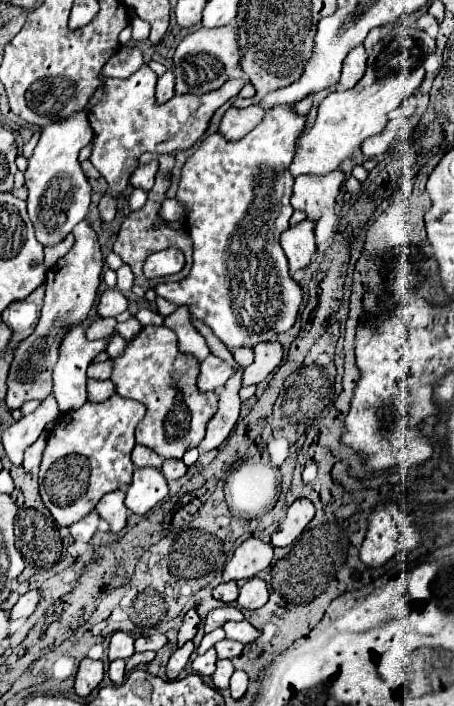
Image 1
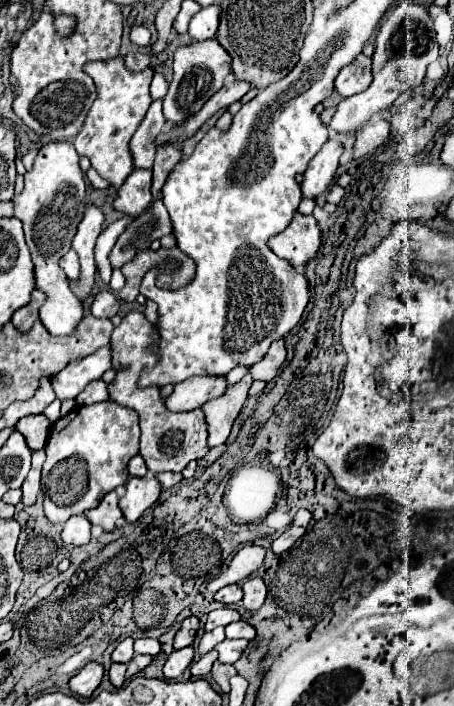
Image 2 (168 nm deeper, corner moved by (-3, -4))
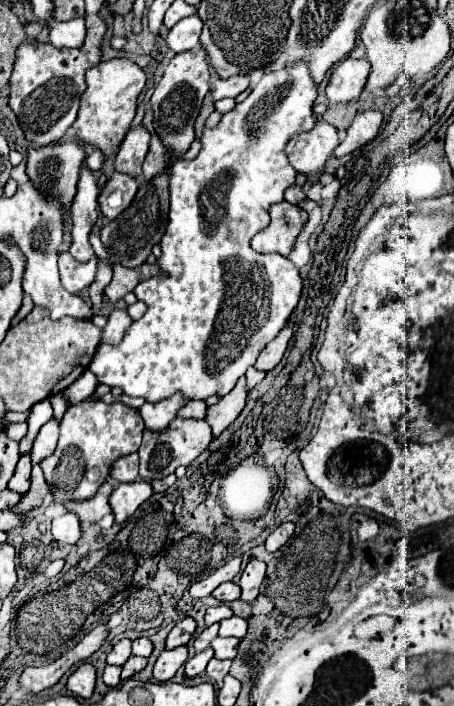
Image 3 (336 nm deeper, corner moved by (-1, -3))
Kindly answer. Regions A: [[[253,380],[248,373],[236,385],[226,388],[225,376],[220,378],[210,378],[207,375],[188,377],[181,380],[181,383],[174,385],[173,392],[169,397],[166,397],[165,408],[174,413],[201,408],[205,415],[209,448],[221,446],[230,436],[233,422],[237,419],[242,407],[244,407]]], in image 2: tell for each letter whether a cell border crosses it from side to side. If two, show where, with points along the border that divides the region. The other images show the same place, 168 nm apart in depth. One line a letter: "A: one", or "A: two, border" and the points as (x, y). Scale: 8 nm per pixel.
A: two, border (226, 388), (222, 394), (211, 398), (199, 407)

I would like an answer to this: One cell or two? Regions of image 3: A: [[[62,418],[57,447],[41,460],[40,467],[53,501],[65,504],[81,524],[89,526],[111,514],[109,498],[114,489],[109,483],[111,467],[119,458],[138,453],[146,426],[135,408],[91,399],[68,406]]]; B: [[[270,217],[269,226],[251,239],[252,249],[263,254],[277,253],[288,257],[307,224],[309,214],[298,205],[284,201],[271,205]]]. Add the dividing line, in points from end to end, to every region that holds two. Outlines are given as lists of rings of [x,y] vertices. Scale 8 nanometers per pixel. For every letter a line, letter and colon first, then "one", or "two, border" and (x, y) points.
A: two, border (108, 480), (91, 497), (83, 500), (71, 500), (65, 504)
B: one

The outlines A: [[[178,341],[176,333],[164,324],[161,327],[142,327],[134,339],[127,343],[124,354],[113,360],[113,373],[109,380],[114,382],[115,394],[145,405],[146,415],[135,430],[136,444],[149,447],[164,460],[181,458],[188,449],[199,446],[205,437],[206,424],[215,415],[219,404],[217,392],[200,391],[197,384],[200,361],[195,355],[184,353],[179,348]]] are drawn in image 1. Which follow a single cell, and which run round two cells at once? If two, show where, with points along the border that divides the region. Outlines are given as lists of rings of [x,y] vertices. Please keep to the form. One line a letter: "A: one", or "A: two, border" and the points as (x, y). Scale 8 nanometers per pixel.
A: one

